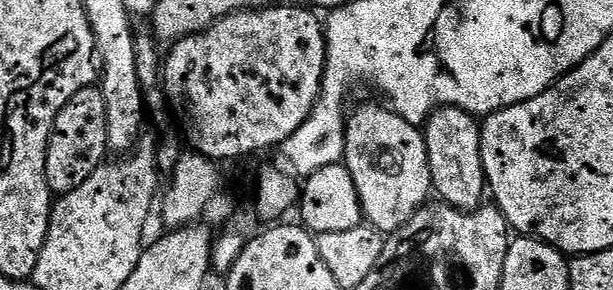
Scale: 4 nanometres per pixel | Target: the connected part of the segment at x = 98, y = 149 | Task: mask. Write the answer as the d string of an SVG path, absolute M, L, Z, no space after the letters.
M98 86L86 87L57 113L47 150L47 188L52 196L62 197L90 177L108 158L107 98Z

